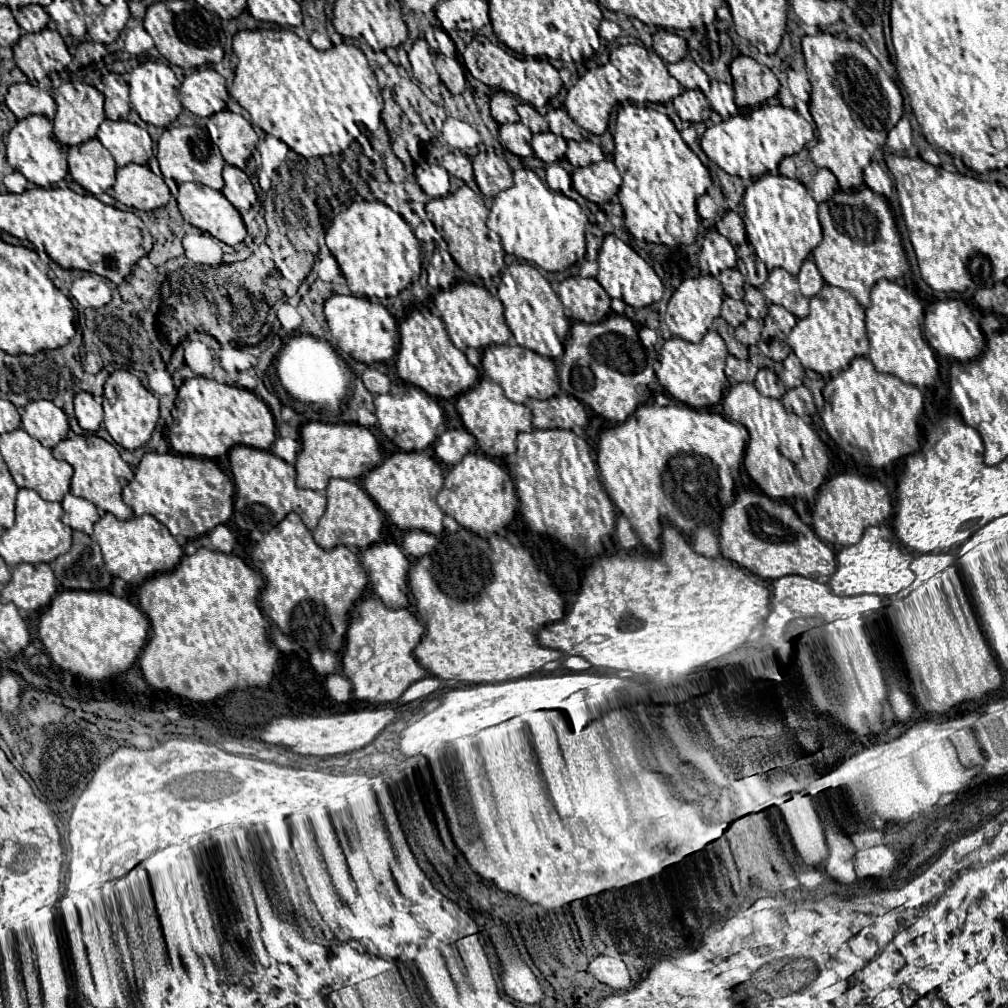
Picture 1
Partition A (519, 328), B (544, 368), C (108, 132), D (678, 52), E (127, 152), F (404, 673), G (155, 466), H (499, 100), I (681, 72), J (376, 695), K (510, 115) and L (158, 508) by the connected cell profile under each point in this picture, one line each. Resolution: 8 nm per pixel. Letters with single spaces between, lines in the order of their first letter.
A
B
C E
D
F J
G L
H K
I

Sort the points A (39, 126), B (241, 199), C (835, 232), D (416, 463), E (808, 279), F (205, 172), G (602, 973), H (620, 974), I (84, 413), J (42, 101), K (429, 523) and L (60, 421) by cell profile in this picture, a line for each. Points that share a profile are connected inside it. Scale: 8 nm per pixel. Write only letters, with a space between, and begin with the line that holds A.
A
B
C
D K
E
F
G H
I
J
L

